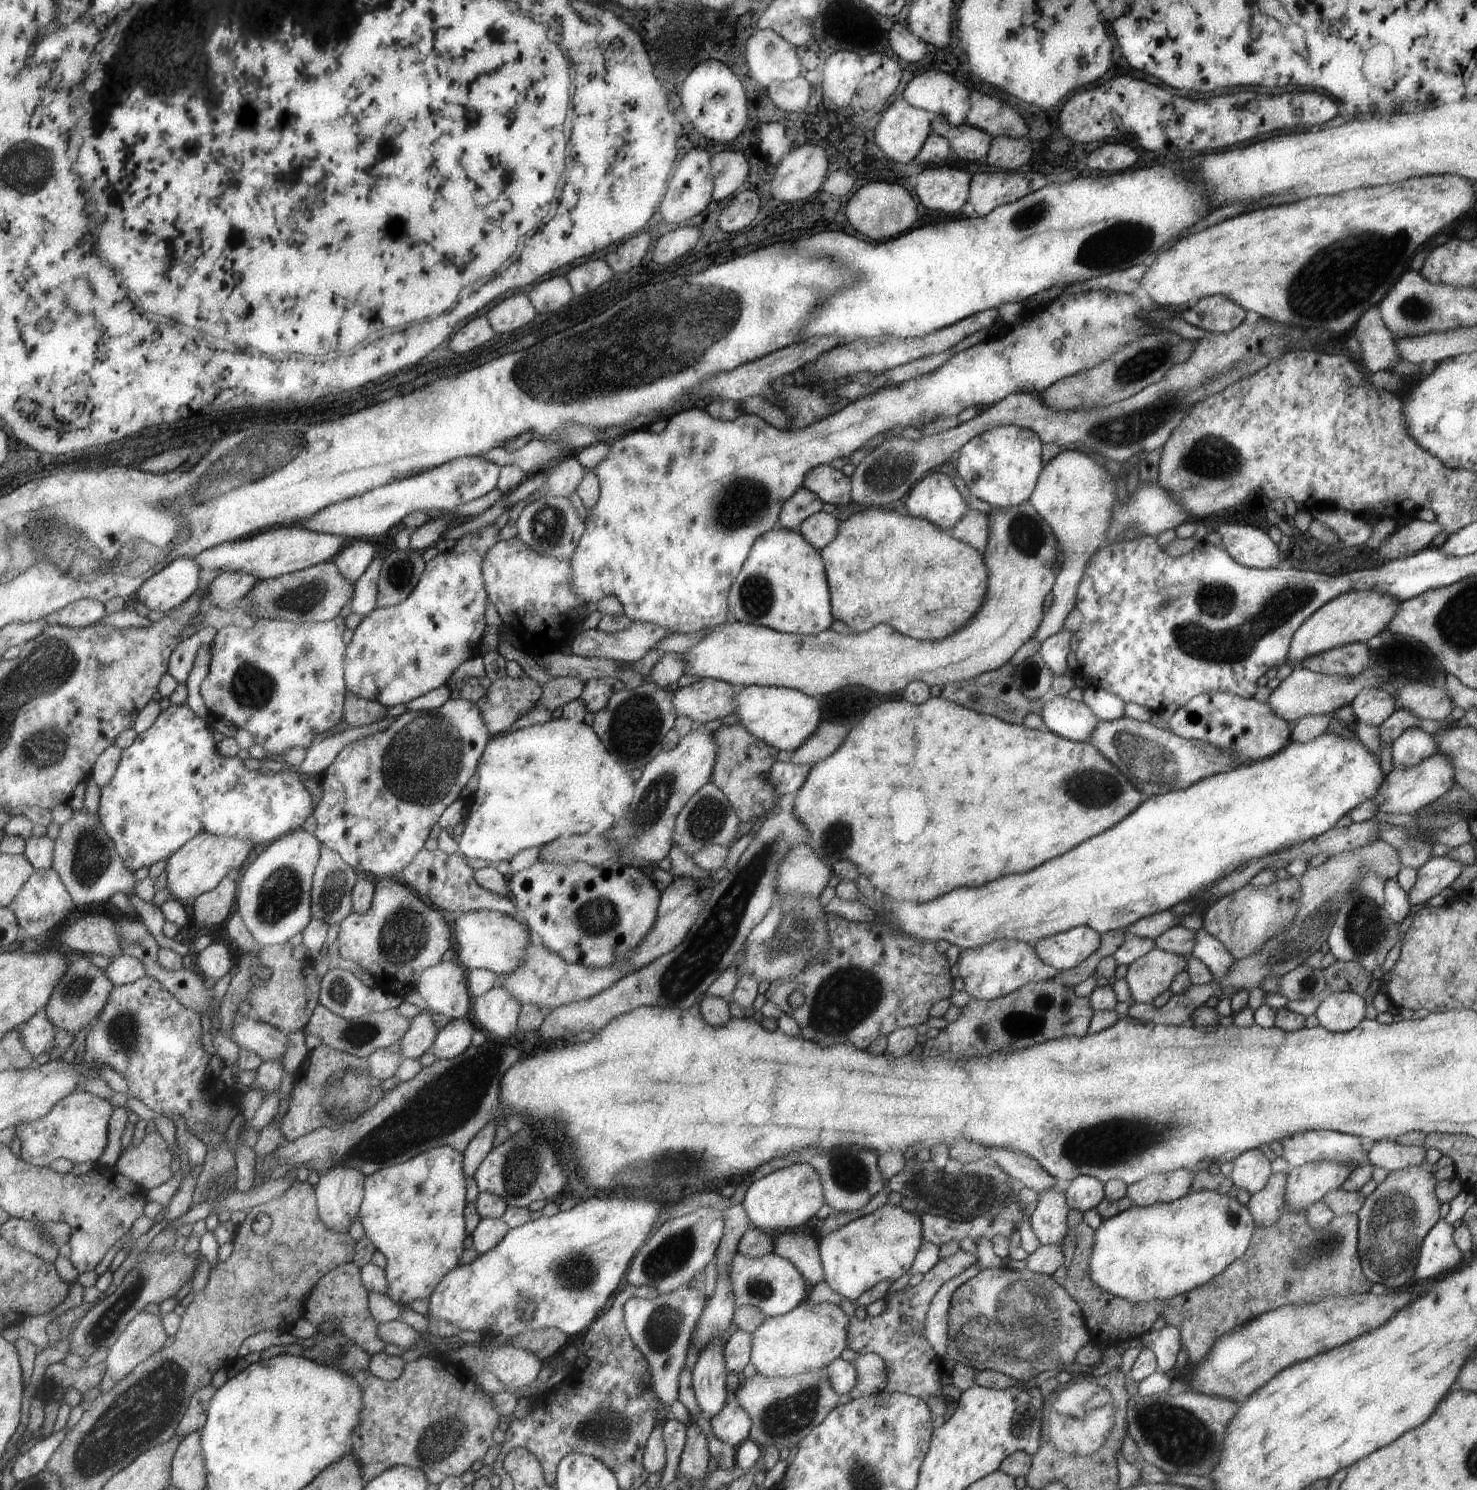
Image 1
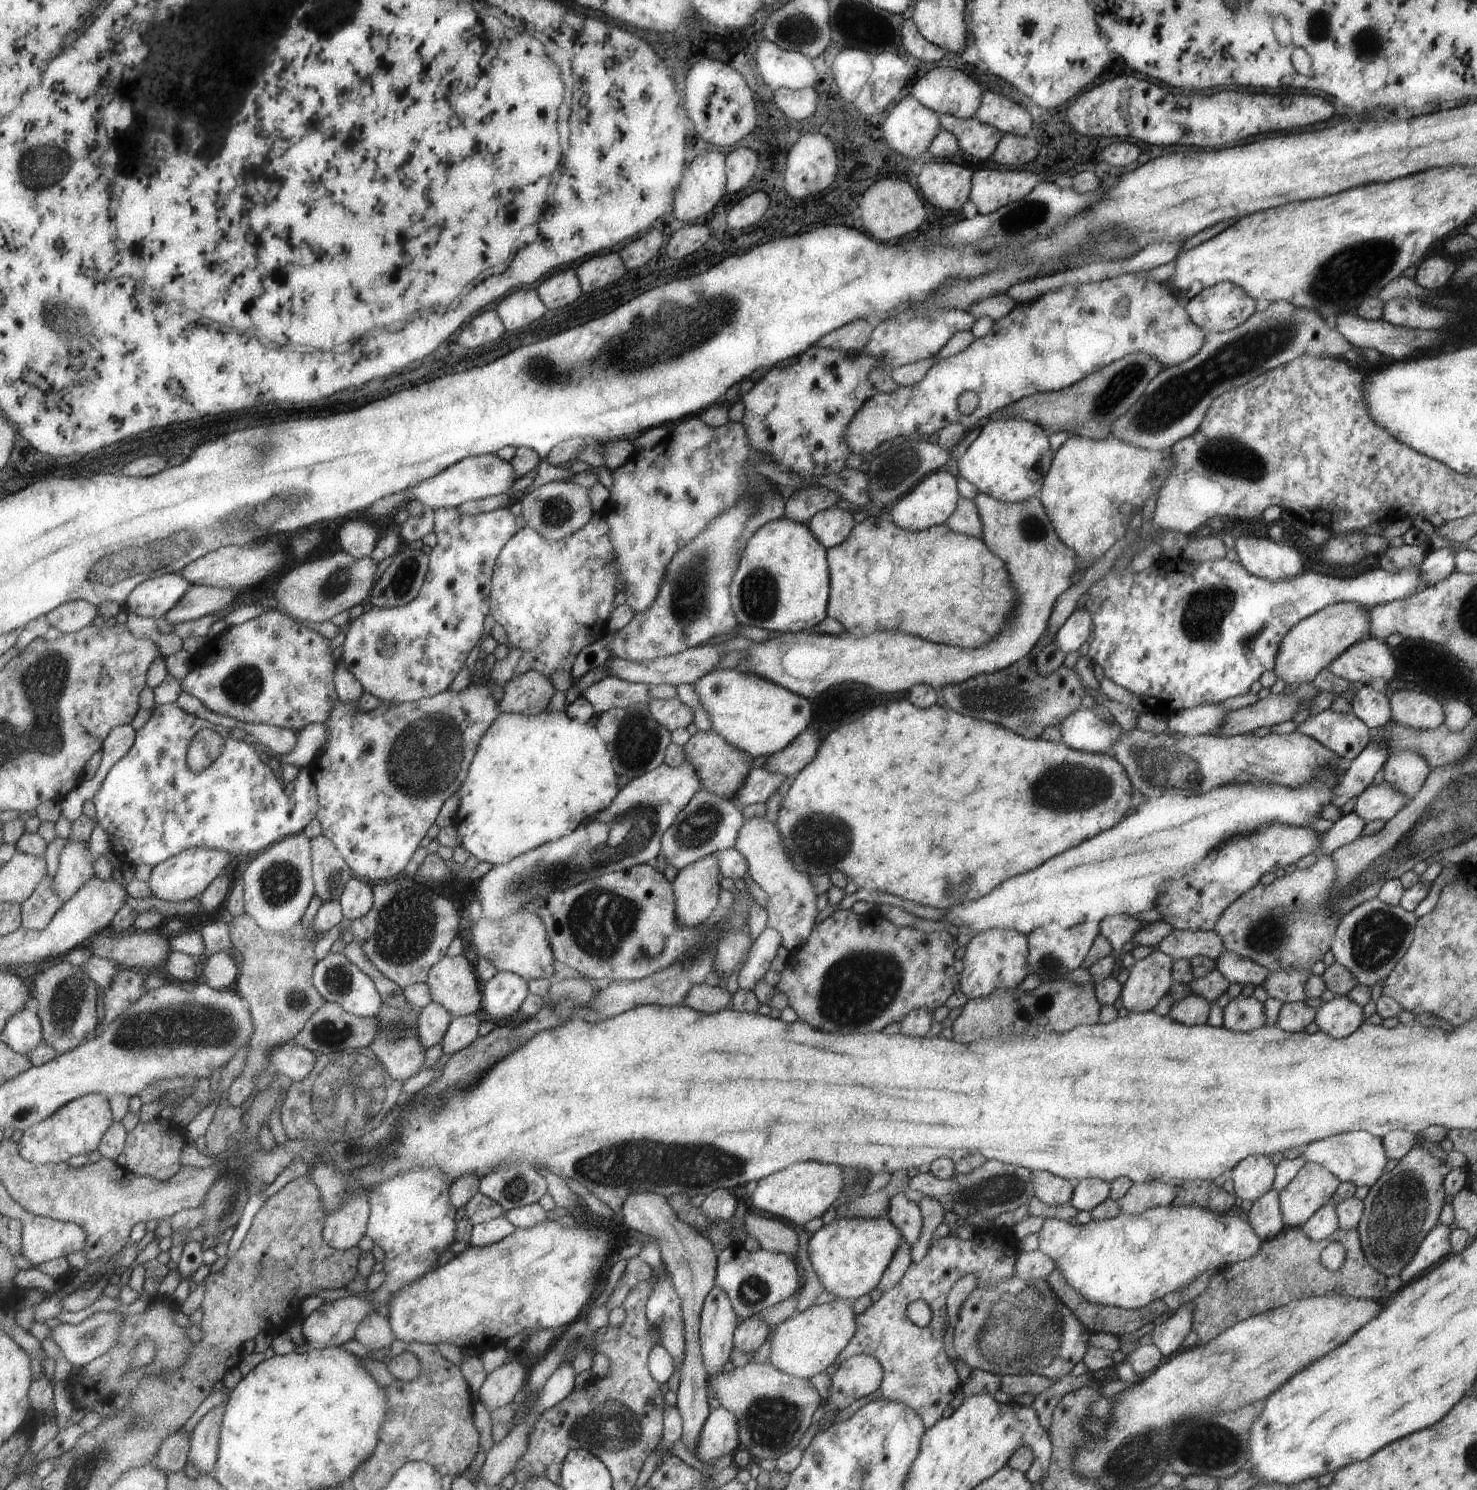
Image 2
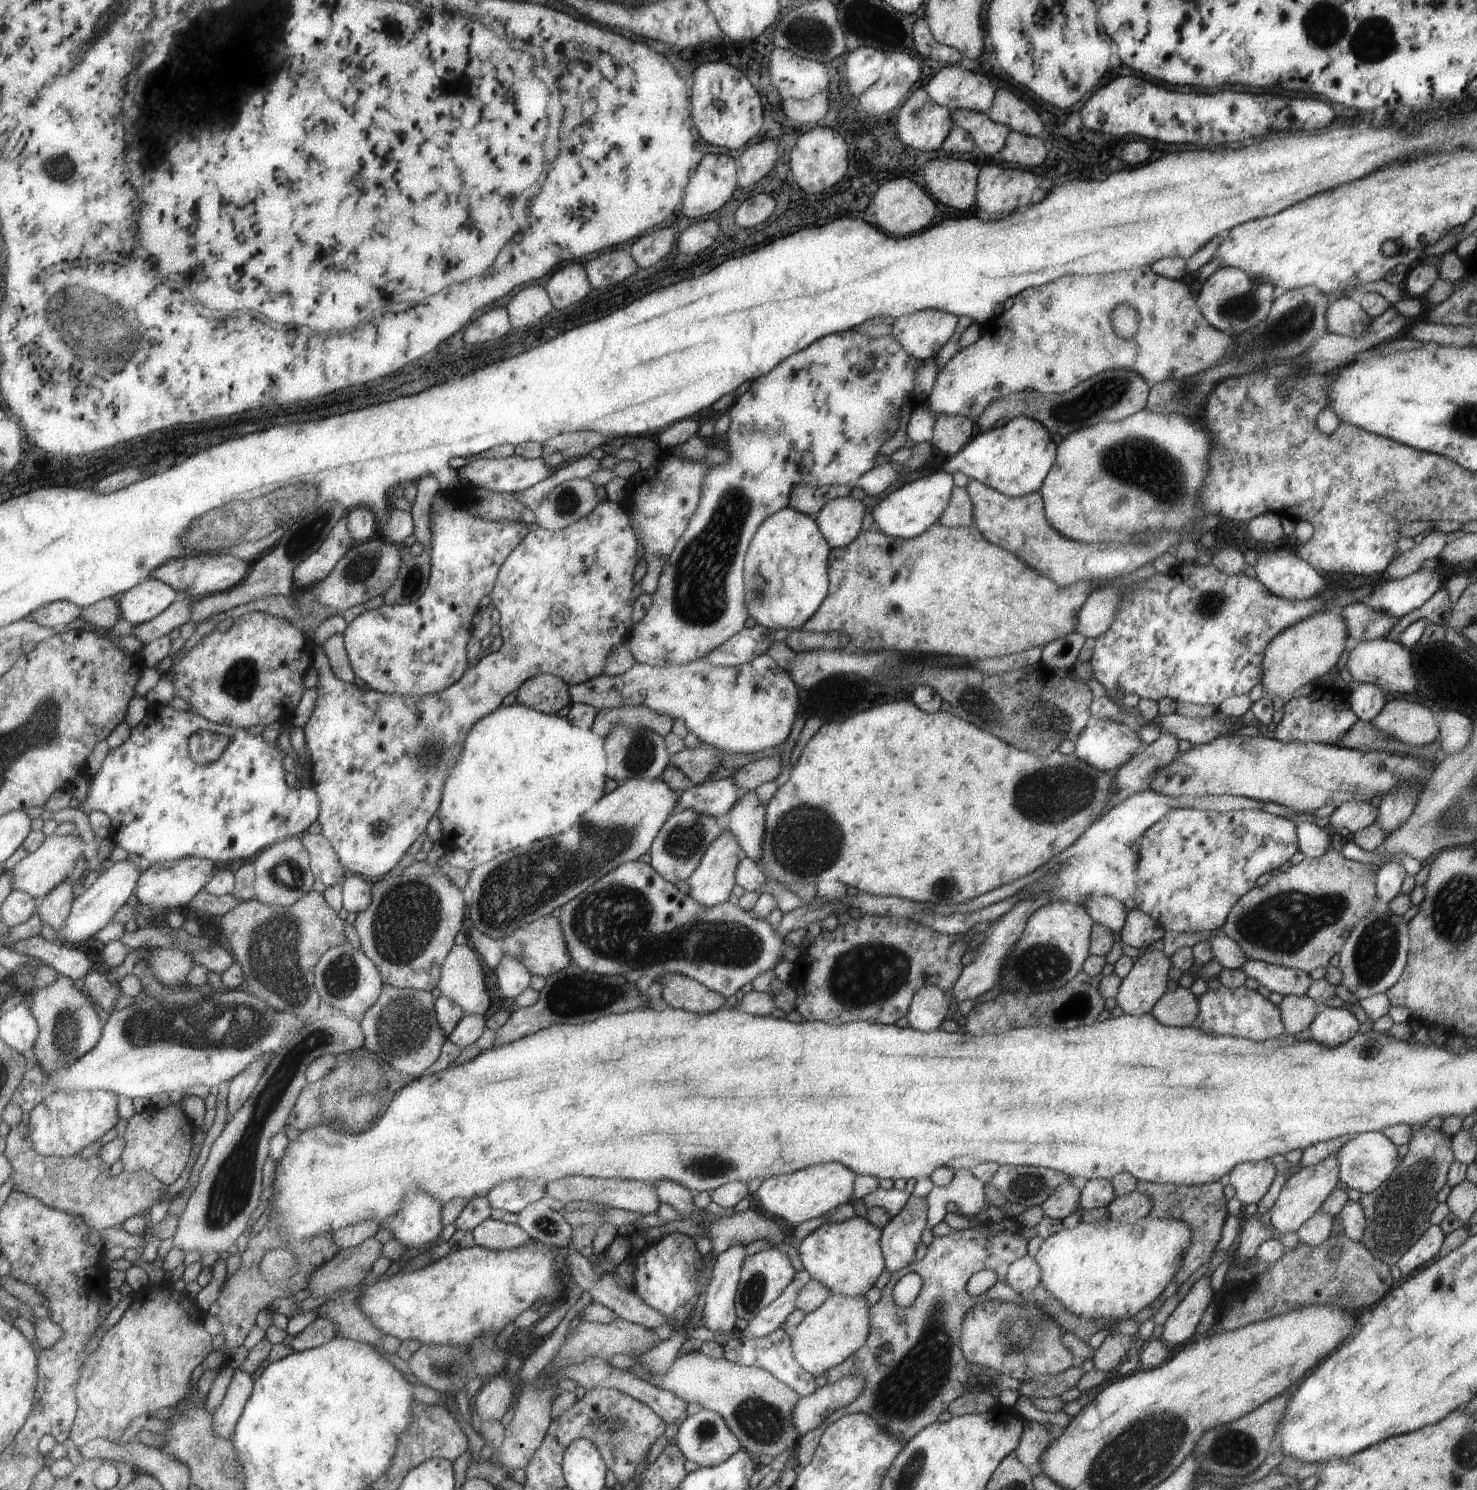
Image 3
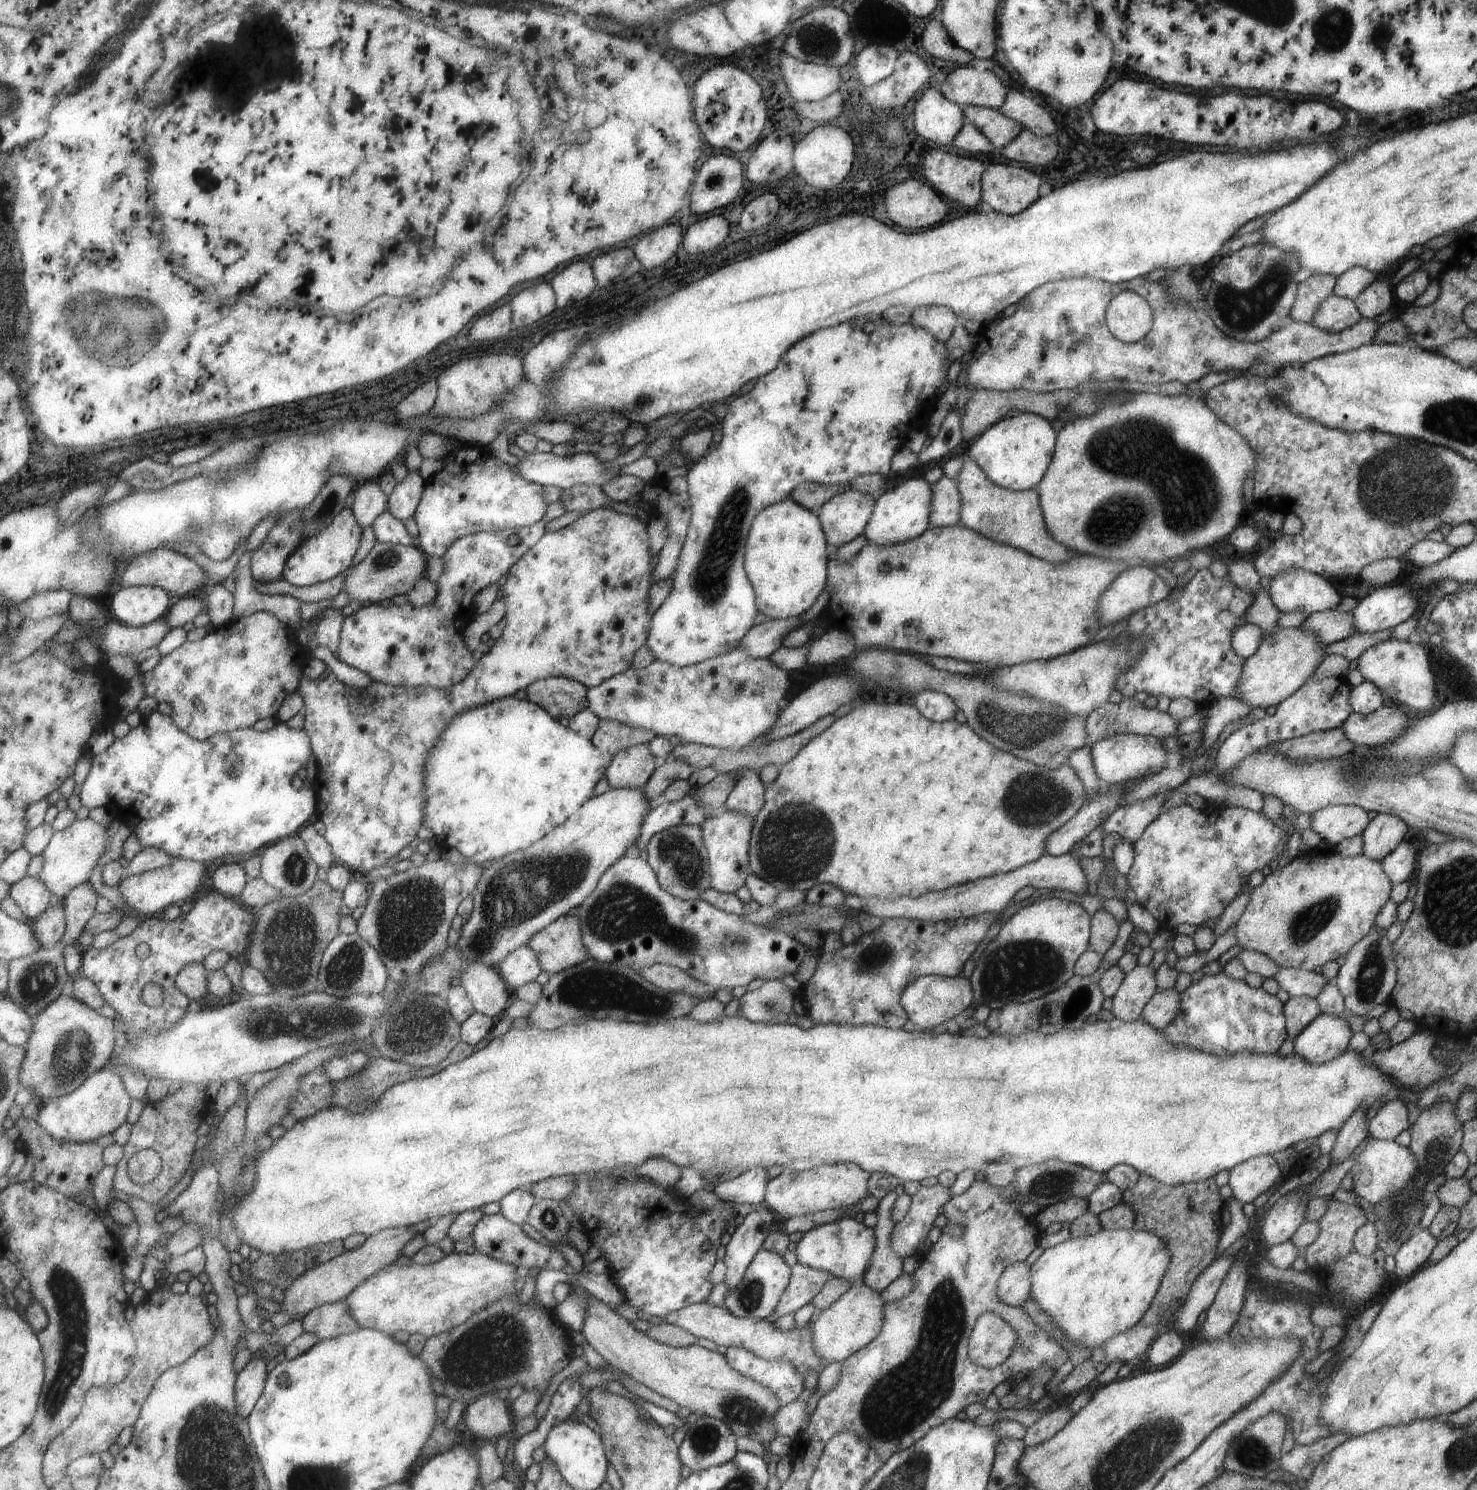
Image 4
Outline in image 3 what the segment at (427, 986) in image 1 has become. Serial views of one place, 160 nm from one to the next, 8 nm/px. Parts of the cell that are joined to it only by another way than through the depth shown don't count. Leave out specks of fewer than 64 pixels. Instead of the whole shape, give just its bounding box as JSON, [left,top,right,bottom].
[438,945,491,1015]

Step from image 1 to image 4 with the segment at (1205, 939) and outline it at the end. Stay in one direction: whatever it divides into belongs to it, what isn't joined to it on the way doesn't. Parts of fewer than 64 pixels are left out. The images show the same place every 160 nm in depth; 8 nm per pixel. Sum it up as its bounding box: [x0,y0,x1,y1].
[1271,967,1330,999]

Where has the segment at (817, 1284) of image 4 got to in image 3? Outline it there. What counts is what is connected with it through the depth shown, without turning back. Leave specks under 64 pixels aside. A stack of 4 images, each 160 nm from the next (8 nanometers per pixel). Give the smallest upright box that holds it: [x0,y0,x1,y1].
[742,1270,812,1338]

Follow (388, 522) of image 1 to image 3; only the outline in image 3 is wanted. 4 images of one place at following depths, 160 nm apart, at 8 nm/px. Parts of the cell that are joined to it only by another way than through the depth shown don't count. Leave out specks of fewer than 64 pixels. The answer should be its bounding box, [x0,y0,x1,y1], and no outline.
[458,454,557,493]

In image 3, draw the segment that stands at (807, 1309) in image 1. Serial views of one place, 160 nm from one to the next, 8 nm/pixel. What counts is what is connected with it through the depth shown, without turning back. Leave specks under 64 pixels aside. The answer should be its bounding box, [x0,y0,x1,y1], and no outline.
[788,1294,869,1376]

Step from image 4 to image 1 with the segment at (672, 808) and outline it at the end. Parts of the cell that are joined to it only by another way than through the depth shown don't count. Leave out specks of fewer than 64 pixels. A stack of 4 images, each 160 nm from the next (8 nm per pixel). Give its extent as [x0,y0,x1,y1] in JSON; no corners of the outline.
[769,762,809,797]

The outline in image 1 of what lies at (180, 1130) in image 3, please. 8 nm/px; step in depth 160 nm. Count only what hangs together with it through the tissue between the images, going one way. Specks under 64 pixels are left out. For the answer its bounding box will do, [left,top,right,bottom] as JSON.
[116,1132,173,1190]

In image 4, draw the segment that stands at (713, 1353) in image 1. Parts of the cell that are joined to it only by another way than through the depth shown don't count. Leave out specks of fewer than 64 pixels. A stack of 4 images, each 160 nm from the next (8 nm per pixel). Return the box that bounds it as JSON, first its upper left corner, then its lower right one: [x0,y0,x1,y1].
[722,1203,777,1295]

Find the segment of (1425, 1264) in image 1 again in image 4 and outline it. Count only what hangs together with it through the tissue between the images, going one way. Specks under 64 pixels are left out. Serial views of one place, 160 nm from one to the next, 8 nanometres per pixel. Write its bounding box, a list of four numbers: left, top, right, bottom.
[1393,1228,1437,1278]

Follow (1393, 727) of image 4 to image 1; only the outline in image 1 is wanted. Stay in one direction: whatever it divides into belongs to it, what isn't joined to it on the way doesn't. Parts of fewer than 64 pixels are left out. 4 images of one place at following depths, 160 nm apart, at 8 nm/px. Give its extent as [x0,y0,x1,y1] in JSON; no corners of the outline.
[1396,682,1453,720]

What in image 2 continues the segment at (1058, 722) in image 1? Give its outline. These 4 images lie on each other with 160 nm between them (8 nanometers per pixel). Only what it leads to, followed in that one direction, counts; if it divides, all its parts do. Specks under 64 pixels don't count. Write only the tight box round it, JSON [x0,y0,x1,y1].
[1057,703,1121,755]

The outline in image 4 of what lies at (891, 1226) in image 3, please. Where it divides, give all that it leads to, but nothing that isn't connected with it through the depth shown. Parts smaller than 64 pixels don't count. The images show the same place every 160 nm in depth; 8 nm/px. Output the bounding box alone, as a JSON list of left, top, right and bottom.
[891,1183,951,1260]

